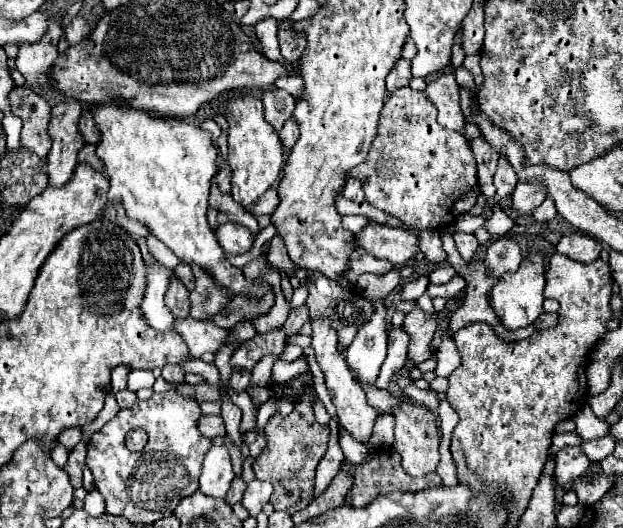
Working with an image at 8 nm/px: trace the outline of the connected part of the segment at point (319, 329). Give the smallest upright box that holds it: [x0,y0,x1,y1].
[311,318,377,444]

